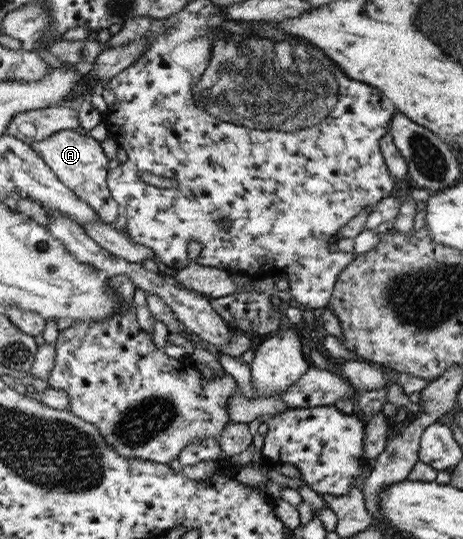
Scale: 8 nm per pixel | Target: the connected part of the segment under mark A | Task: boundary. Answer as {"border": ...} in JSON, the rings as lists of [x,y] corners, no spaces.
{"border":[[[59,130],[39,142],[30,142],[34,153],[53,171],[57,180],[64,184],[75,196],[88,204],[95,212],[97,220],[112,225],[119,224],[121,212],[118,204],[112,199],[106,185],[108,173],[107,162],[100,142],[89,134],[82,135],[74,130]]]}

